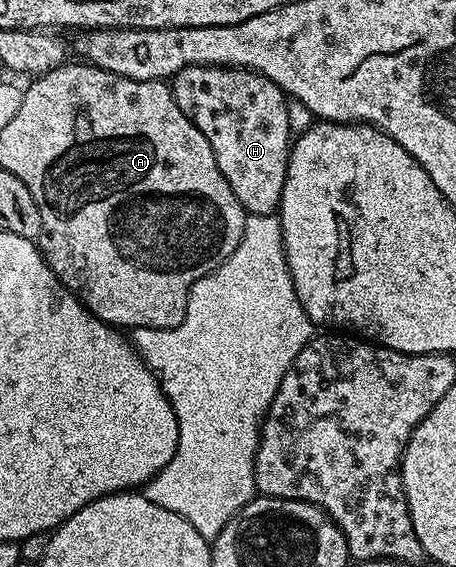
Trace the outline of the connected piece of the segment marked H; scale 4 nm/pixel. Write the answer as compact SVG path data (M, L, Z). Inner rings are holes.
M185 67L172 80L176 105L184 109L186 116L208 137L212 153L216 153L216 165L224 173L224 181L232 185L236 201L247 215L273 215L281 208L284 193L284 177L290 160L292 132L288 125L288 97L268 77L258 71L246 71L243 67Z

